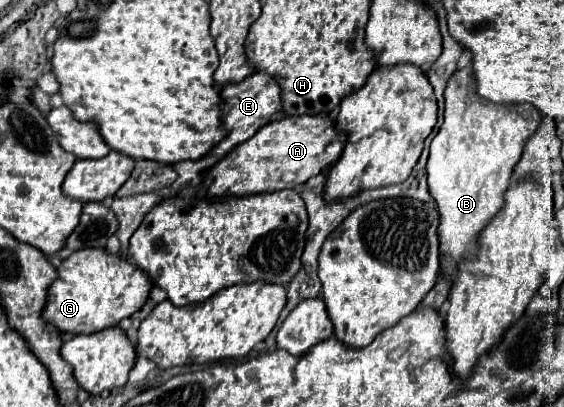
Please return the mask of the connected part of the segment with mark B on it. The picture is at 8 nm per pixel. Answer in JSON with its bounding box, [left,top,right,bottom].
[427,62,543,262]

